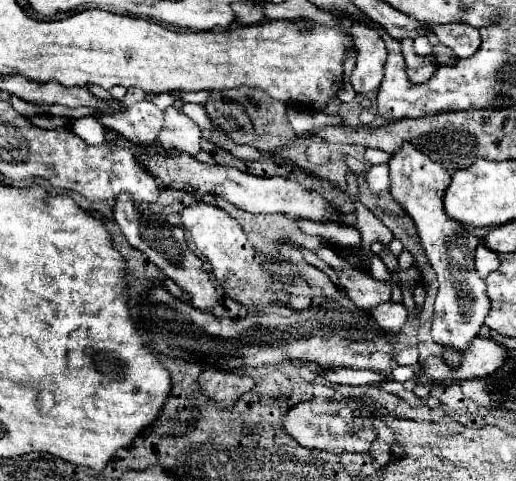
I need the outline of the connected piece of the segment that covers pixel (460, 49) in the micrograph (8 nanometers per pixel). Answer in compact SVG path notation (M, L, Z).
M451 22L451 24L431 24L427 23L427 26L439 36L439 40L451 48L455 52L455 56L459 58L469 58L477 52L479 44L481 44L481 38L479 38L479 30L477 28L471 28L469 24L463 24L463 22Z

